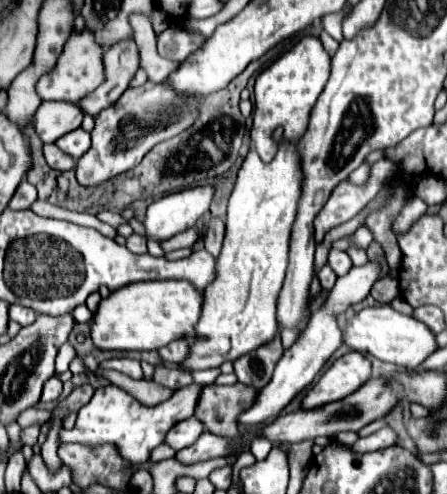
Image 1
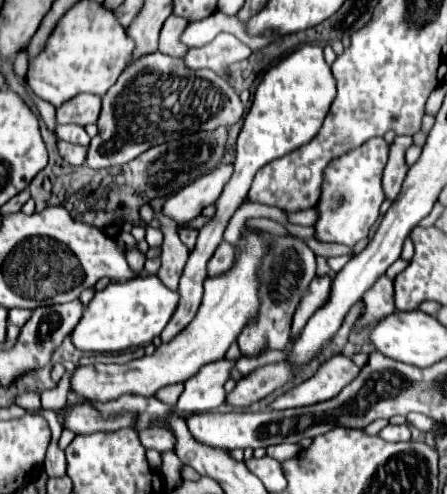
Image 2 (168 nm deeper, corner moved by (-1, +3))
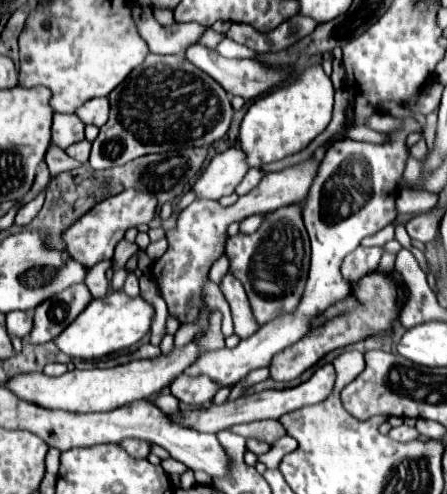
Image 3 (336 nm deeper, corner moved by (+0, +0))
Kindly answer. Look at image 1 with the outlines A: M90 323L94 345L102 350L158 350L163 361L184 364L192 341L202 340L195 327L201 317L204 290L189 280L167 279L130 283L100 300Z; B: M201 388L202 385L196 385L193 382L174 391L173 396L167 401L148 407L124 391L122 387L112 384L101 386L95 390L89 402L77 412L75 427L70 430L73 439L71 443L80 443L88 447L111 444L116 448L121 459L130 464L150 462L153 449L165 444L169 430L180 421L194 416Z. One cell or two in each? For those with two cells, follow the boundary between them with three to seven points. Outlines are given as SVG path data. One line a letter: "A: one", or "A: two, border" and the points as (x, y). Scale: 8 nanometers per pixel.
A: two, border (190, 342), (185, 337), (179, 338), (157, 349)
B: one

